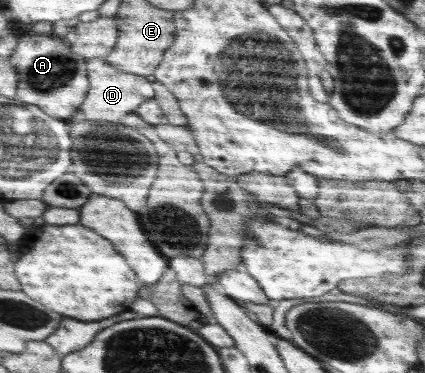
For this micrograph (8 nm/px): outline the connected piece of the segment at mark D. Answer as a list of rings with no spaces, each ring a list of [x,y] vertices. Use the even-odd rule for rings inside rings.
[[[103,58],[87,59],[87,71],[89,82],[89,94],[85,102],[81,104],[81,117],[87,120],[105,120],[105,122],[117,122],[125,114],[133,112],[137,106],[141,106],[147,98],[153,98],[153,86],[149,80],[131,74],[129,72],[119,72],[113,68]]]

